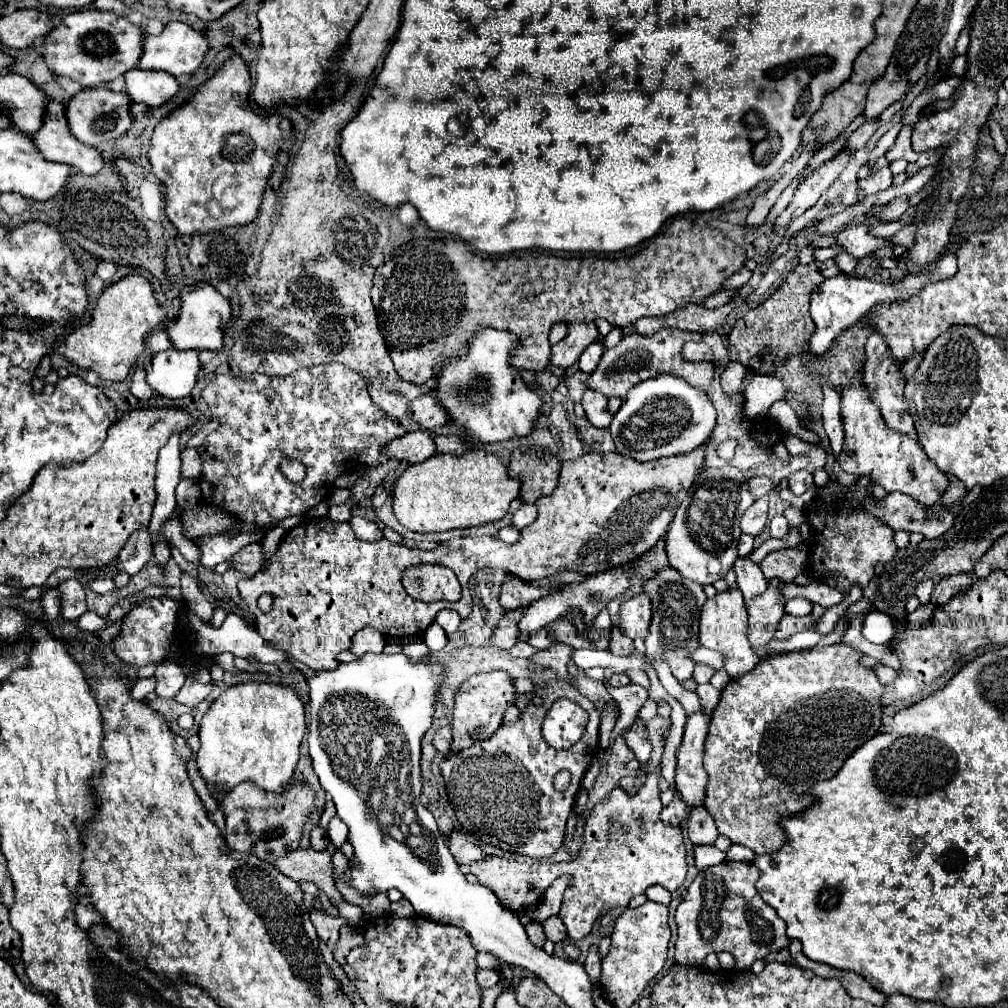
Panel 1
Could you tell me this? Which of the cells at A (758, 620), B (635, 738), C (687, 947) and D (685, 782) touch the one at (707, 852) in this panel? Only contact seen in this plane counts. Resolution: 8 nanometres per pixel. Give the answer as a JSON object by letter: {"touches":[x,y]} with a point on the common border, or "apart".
{"A":"apart","B":"apart","C":{"touches":[712,866]},"D":"apart"}

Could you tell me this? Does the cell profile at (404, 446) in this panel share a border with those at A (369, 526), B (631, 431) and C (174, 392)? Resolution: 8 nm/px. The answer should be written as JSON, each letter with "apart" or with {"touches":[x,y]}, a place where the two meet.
{"A":"apart","B":"apart","C":"apart"}

